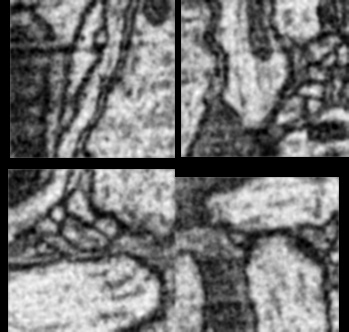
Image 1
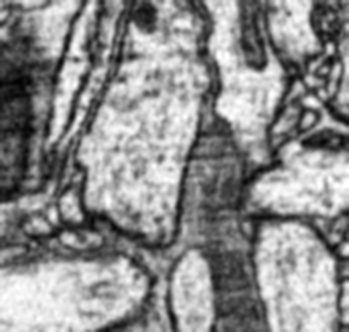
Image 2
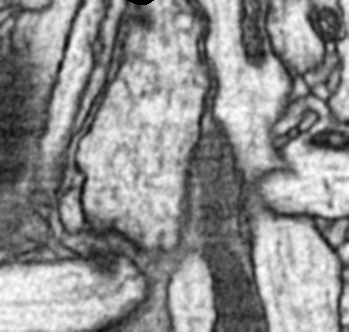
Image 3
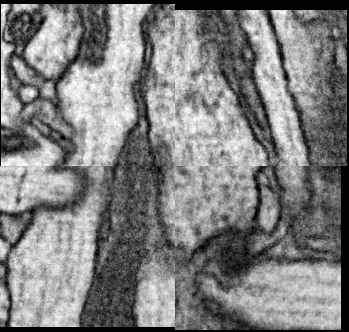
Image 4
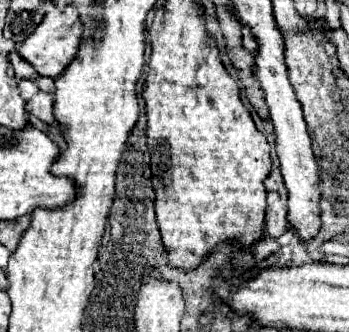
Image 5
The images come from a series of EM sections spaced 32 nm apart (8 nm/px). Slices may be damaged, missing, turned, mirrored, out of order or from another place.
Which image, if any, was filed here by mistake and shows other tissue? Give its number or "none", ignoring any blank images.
none

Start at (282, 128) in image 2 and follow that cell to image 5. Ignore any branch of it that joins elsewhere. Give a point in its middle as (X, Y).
(41, 106)

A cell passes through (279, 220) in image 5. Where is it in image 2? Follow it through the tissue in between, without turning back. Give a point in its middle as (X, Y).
(69, 203)

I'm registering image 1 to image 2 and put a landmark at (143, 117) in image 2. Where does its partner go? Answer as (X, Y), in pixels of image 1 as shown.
(153, 109)

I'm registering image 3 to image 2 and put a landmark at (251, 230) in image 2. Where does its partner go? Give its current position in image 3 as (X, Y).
(251, 230)

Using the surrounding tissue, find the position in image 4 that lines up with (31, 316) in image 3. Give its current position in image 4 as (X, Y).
(309, 313)

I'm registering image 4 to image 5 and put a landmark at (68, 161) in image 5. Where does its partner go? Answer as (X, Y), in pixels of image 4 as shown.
(69, 164)

